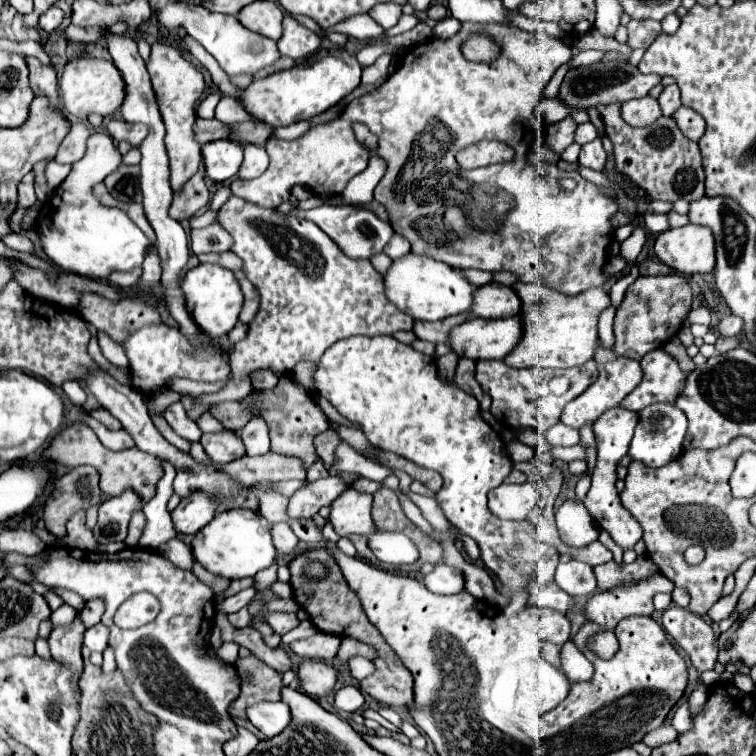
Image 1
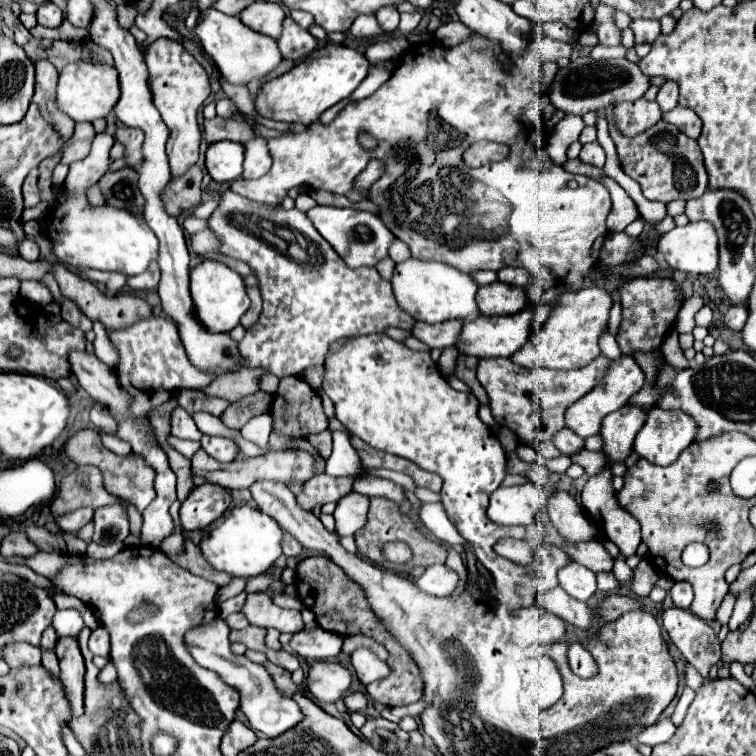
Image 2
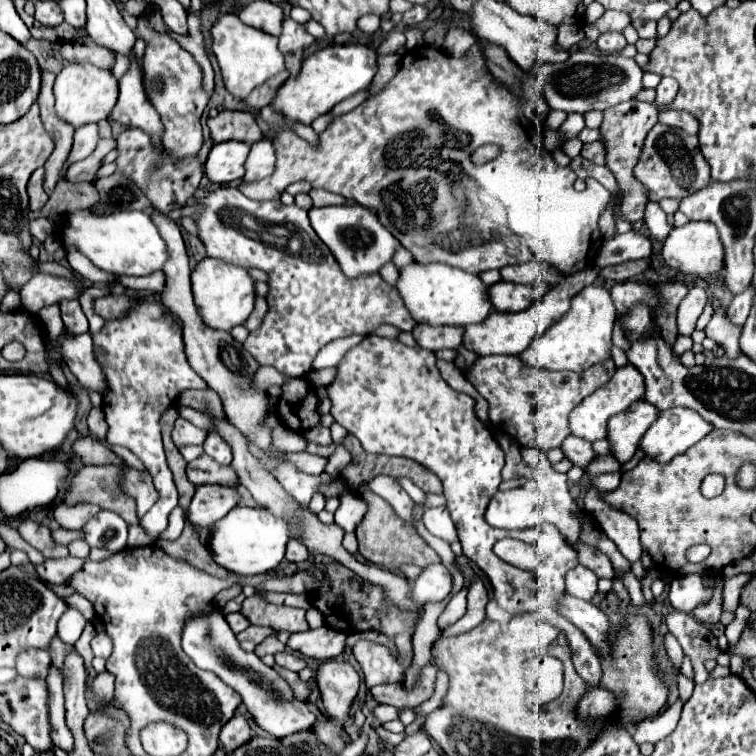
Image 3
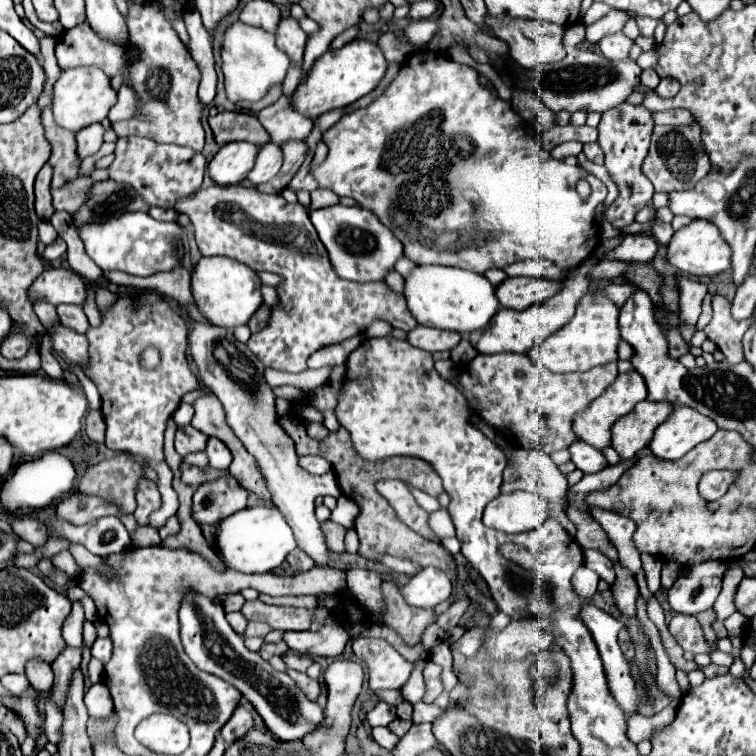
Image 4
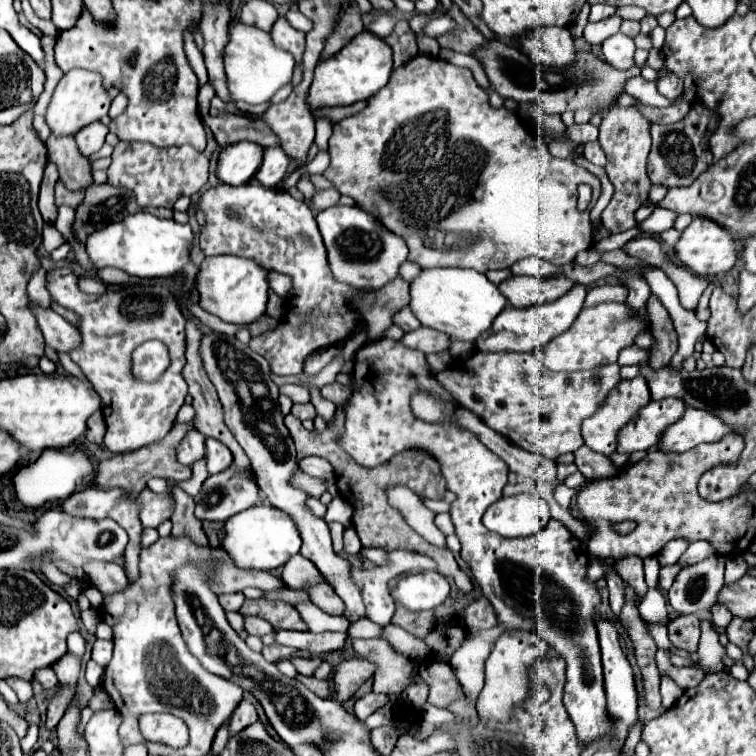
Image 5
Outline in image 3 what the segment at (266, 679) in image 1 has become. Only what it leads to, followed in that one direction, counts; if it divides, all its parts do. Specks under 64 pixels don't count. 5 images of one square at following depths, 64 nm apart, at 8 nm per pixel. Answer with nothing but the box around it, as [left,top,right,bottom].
[274,666,312,700]

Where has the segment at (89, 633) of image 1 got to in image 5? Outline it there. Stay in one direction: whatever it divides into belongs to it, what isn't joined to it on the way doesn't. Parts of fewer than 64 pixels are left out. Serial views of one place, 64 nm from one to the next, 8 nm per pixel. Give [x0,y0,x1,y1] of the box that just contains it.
[92,640,112,666]

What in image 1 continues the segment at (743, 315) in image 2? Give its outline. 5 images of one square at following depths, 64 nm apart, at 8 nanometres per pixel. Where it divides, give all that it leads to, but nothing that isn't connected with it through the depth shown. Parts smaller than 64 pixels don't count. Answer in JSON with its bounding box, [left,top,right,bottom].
[718,314,744,338]

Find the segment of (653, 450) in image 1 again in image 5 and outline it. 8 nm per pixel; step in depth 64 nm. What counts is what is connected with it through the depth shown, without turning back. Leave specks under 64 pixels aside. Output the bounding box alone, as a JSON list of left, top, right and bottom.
[658,408,736,452]

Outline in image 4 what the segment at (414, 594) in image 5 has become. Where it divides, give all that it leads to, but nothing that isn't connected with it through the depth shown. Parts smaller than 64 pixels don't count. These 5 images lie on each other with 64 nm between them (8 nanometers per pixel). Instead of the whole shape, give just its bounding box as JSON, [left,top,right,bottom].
[400,566,452,608]

